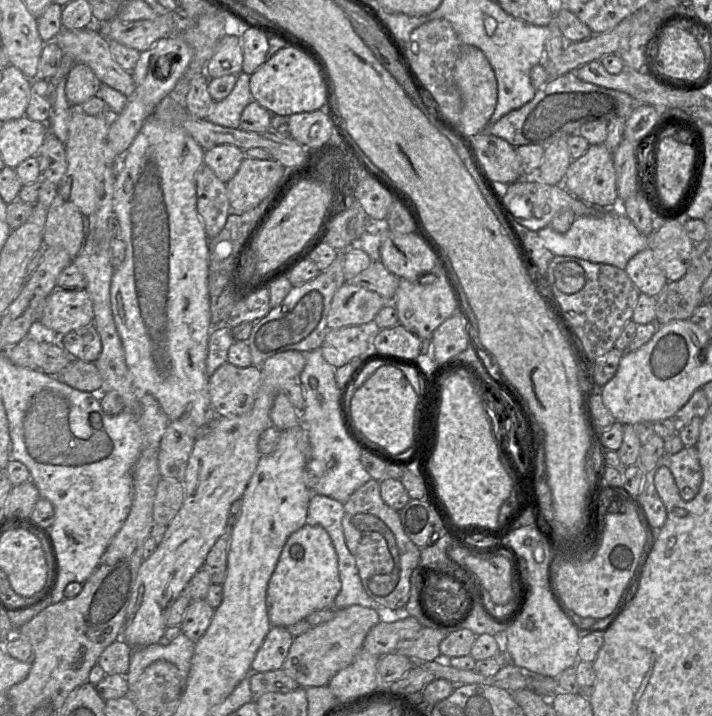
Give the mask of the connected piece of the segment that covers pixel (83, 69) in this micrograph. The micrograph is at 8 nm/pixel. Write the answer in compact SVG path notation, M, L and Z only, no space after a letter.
M75 63L66 76L65 95L70 107L73 110L78 110L83 103L97 95L101 85L102 83L89 66Z

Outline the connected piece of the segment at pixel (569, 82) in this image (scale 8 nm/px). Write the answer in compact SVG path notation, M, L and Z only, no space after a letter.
M569 72L551 77L546 85L537 89L531 101L509 112L495 124L488 124L485 132L504 139L514 147L534 144L546 148L562 136L579 134L579 129L584 123L628 118L638 103L626 93L584 82L574 72Z

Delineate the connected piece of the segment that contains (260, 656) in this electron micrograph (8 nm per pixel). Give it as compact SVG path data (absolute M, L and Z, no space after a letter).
M272 626L251 664L252 672L282 669L294 637L287 627Z

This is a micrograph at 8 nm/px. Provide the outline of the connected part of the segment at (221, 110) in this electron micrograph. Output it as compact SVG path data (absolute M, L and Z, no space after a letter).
M241 72L231 93L221 101L214 102L206 120L228 128L239 128L244 108L254 99L250 91L250 74Z

